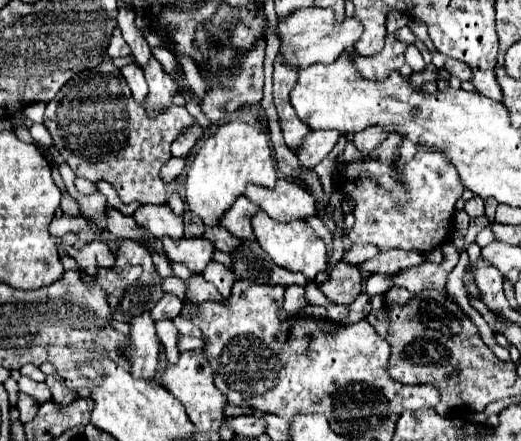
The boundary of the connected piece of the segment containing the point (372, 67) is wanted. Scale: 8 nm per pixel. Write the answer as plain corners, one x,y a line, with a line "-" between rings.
387,35
385,37
385,47
379,53
363,57
353,49
351,51
351,61
365,79
385,81
389,71
395,71
395,69
403,67
405,51
407,51
407,43
397,41
393,35

